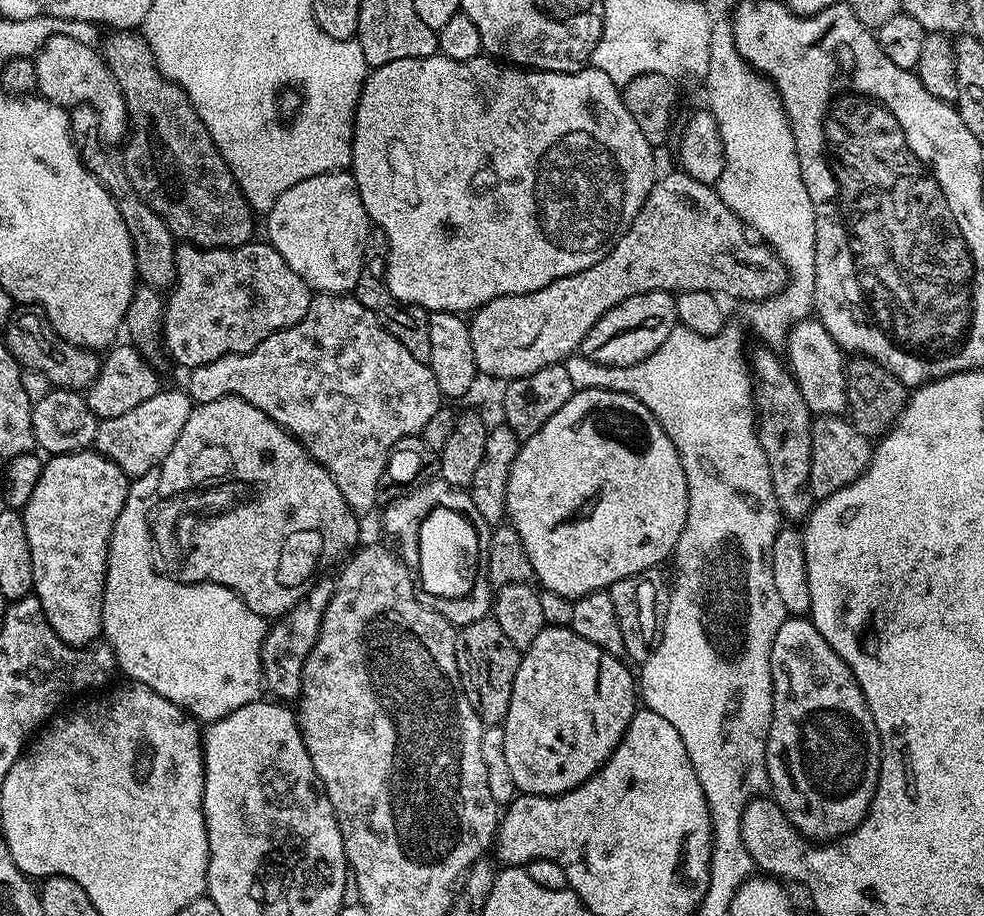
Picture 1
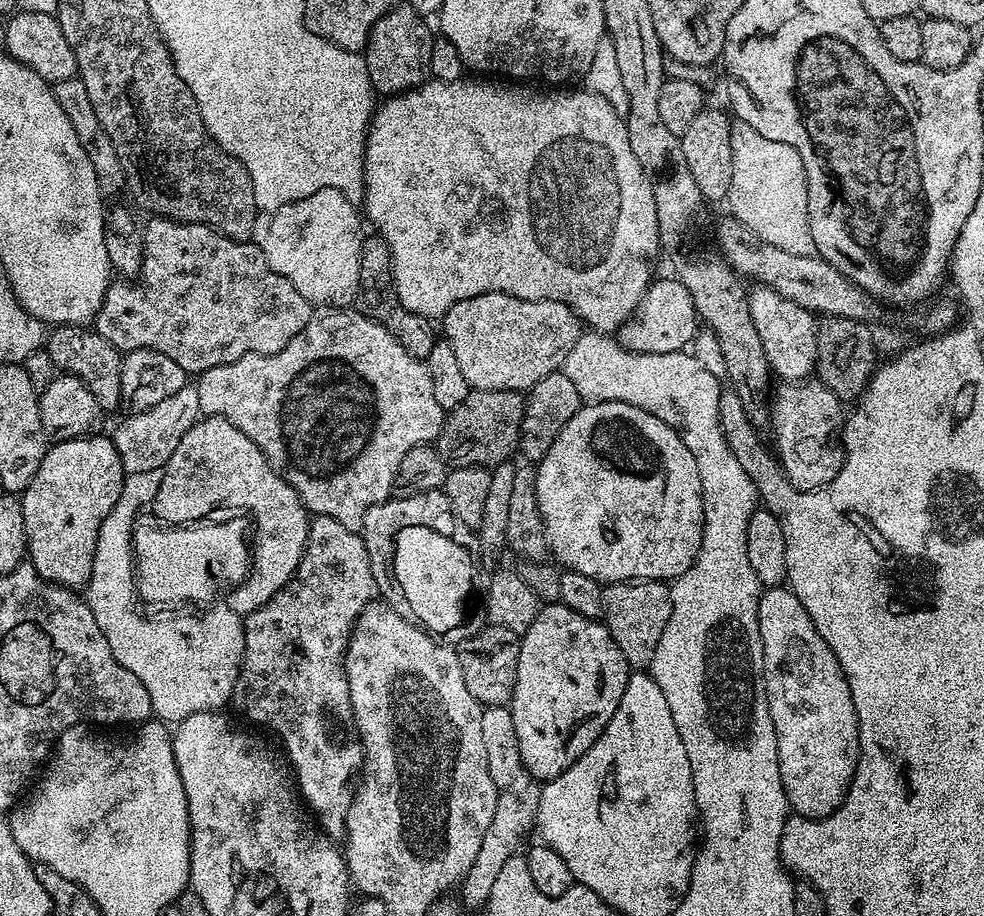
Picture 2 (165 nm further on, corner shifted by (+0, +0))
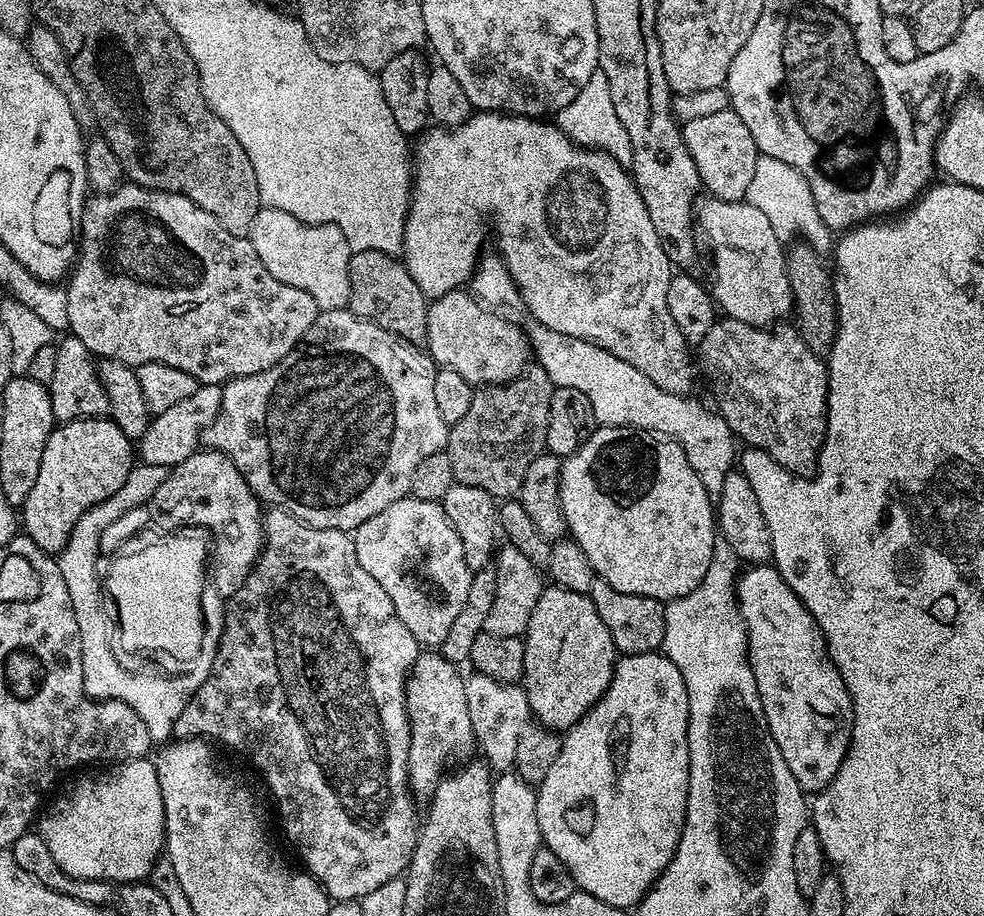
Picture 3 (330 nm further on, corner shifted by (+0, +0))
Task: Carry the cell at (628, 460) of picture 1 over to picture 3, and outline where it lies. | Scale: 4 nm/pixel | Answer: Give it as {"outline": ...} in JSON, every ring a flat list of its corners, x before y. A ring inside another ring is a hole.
{"outline":[[597,427,591,438,576,453,563,457,560,466,560,505,571,539,576,540,578,546,582,546,582,554,590,558,590,566,596,571,597,577,610,582,614,590,622,590,622,594,642,594,646,598,667,602,690,594,690,590,694,590,694,586,698,586,698,582,706,578,706,570,710,566,710,558,714,558,714,546,718,539,718,516,714,511,714,500,706,486,702,486,702,478,694,474,694,466,690,466,690,458,686,458,680,443,671,440,663,432,651,432,641,428]]}

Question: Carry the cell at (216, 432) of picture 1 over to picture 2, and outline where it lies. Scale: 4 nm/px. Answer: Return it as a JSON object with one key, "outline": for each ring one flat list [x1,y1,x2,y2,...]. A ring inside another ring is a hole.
{"outline":[[204,416,197,420,195,426,182,434,178,450,174,450,174,454,164,465,164,484,158,486,158,494,151,502,150,512,153,512,157,521,164,522,166,502,189,496,191,507,197,510,200,509,202,493,225,495,231,489,228,487,232,484,232,460,236,460,240,467,240,501,256,508,256,516,260,516,260,548,256,548,256,576,248,580,246,606,242,606,242,614,247,614,270,602,270,598,274,598,278,590,288,585,288,579,296,572,308,544,310,523,310,513,298,494,272,469,257,444,246,438,246,434,238,430,238,426,226,422,226,418]]}

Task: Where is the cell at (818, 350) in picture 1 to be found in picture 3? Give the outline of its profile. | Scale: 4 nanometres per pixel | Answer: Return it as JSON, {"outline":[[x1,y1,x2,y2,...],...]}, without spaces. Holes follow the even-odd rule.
{"outline":[[703,197,694,208,694,220,704,231,706,239,712,243,712,299,725,317,746,322,755,328,767,328,775,325,784,315,793,311,792,287,788,281,788,262,785,245,774,234,766,214,747,200,730,203,716,197]]}

